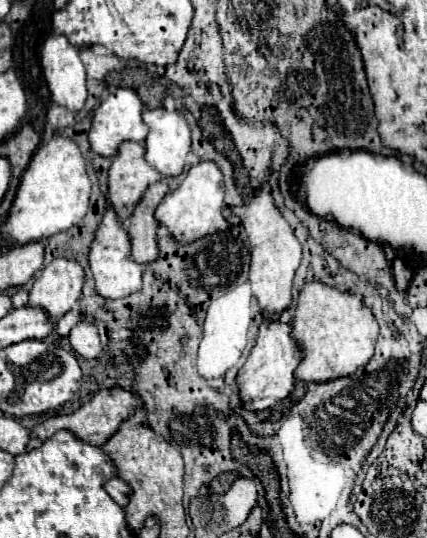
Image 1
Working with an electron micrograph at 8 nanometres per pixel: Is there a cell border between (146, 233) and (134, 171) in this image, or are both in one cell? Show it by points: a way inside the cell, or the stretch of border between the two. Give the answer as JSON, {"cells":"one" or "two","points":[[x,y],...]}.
{"cells":"two","points":[[125,225],[133,215],[133,210],[137,207],[141,196],[144,196],[145,190],[151,184],[156,184],[162,177]]}

